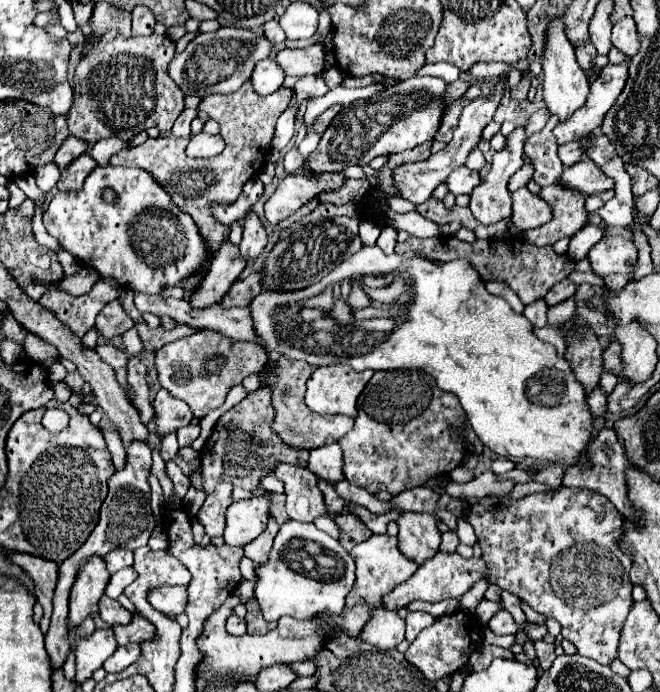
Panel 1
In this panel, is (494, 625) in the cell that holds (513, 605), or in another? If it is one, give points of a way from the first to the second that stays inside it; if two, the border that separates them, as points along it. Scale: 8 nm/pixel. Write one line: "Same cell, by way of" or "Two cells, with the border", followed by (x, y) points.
Two cells, with the border (502, 608), (512, 615), (512, 618), (514, 618), (514, 622), (517, 624), (519, 631)

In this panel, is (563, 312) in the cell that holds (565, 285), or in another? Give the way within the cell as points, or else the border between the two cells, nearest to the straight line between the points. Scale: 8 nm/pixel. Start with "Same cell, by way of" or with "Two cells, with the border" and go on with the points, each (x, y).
Two cells, with the border (549, 307), (556, 306), (566, 301), (575, 294)

